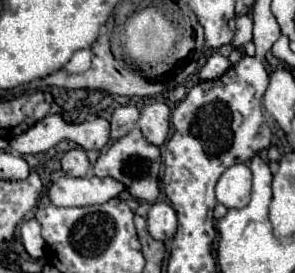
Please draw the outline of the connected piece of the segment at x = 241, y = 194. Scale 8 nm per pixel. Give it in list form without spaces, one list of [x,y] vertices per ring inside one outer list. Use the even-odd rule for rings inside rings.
[[[240,163],[232,165],[216,183],[216,199],[226,207],[246,207],[250,201],[250,167]]]

